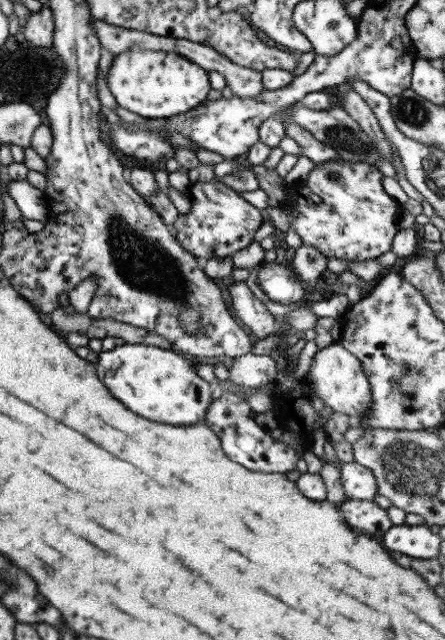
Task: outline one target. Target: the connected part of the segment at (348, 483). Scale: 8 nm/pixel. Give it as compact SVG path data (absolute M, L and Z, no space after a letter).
M355 461L342 464L341 480L348 500L373 501L378 495L373 473Z

